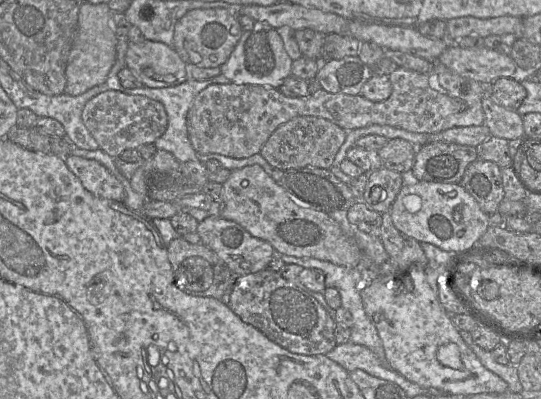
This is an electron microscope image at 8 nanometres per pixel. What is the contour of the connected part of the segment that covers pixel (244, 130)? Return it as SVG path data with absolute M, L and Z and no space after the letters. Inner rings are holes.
M433 62L432 69L427 73L419 73L412 70L407 70L402 67L397 67L390 75L389 80L392 84L392 93L384 101L381 102L373 102L366 98L364 98L361 95L346 95L346 94L332 94L328 93L323 89L318 89L317 91L312 91L307 96L304 97L287 97L284 94L282 94L279 89L273 88L273 87L265 87L261 85L251 85L251 84L235 84L235 83L228 83L228 84L211 84L207 86L205 89L203 89L201 92L199 92L196 97L194 98L188 113L187 113L187 131L189 135L189 139L191 141L191 144L198 155L206 155L210 153L220 154L226 157L241 159L250 157L252 155L258 154L263 147L263 145L266 143L270 135L282 124L286 123L287 121L299 117L299 116L314 116L314 117L320 117L324 118L328 121L331 121L332 123L336 124L340 128L344 129L345 131L351 131L355 129L365 128L369 125L388 125L400 129L404 129L409 132L414 133L426 133L426 134L434 134L439 133L444 130L453 128L453 127L467 127L467 126L481 126L485 123L485 117L484 112L482 108L482 99L483 94L486 89L485 86L482 84L471 80L464 78L455 72L449 70L445 66L443 66L439 62Z

